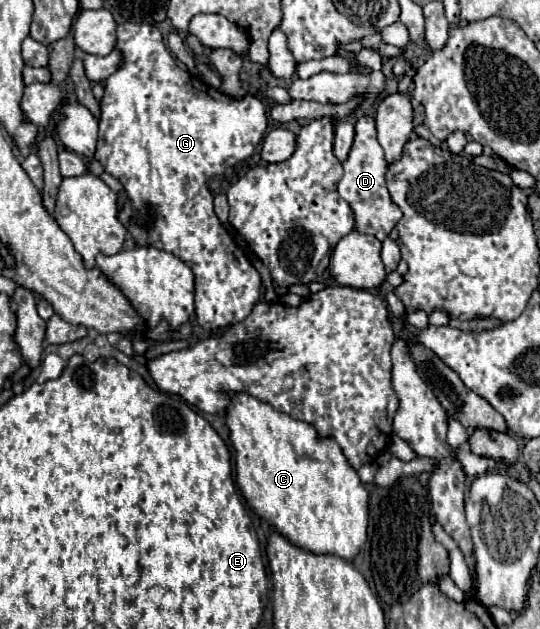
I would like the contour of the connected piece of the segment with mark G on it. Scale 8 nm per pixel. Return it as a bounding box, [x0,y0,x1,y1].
[96,23,268,331]

